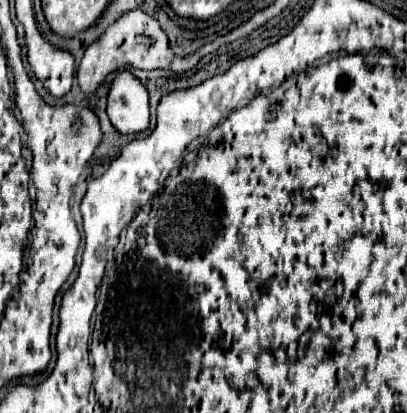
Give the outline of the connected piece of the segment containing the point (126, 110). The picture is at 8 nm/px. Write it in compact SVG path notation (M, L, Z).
M121 71L107 93L107 115L119 133L137 133L149 125L145 85L129 71Z

